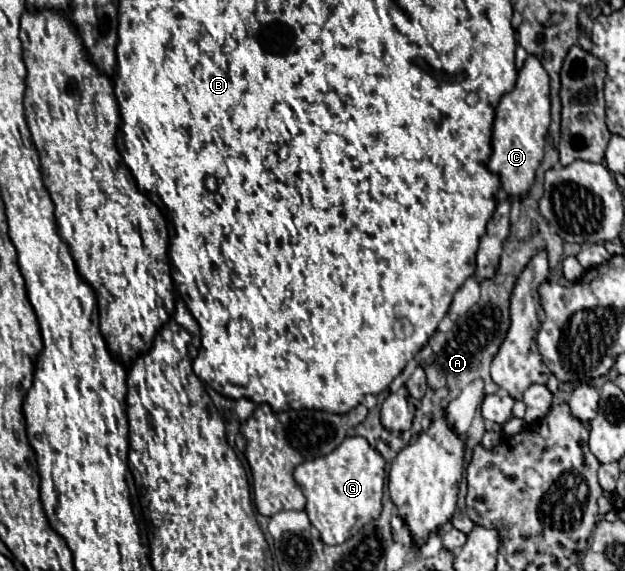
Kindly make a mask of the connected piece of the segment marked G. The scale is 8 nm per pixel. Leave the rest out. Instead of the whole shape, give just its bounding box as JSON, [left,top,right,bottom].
[295,437,385,545]

